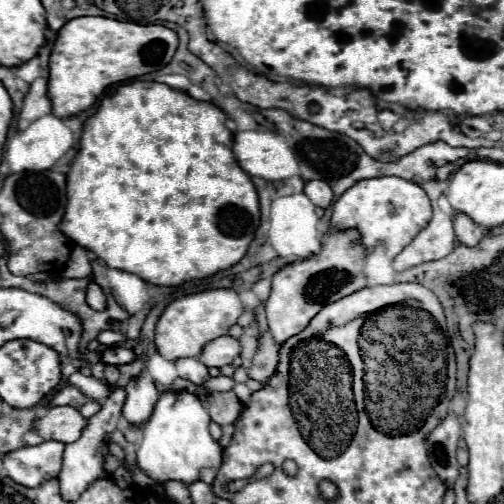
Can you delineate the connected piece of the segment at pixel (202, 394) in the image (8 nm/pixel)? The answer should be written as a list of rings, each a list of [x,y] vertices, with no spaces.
[[[178,358],[176,360],[176,370],[178,370],[180,378],[186,378],[200,388],[196,396],[202,400],[202,404],[208,404],[210,402],[210,392],[206,390],[206,382],[210,380],[208,368],[196,358]]]

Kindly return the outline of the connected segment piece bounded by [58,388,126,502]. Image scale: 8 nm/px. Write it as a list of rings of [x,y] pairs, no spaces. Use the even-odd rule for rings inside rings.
[[[116,388],[112,390],[112,394],[104,400],[102,408],[98,414],[94,414],[90,420],[88,420],[88,426],[84,428],[82,436],[72,442],[72,444],[66,444],[66,450],[64,450],[64,460],[62,460],[62,470],[58,474],[58,484],[60,484],[60,494],[66,502],[74,502],[78,500],[78,496],[82,496],[82,492],[86,492],[86,488],[90,484],[94,484],[96,480],[100,478],[106,478],[106,468],[104,468],[104,462],[106,462],[106,456],[108,456],[108,444],[110,444],[110,438],[112,438],[112,432],[116,430],[118,426],[118,420],[122,418],[122,406],[124,406],[124,400],[126,400],[126,390],[124,388]]]

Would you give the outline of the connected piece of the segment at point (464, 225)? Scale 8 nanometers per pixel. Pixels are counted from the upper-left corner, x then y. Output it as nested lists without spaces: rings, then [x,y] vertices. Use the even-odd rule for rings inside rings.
[[[454,214],[454,232],[456,232],[456,238],[462,246],[468,246],[468,248],[474,248],[480,244],[482,236],[488,234],[486,228],[480,228],[476,226],[466,214]]]

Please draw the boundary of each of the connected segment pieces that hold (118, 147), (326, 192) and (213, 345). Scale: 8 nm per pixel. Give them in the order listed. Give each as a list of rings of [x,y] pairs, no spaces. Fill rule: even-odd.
[[[140,80],[122,84],[112,96],[106,96],[100,102],[98,112],[92,118],[88,118],[84,124],[84,132],[80,138],[80,152],[74,158],[70,172],[66,176],[68,204],[60,224],[62,234],[66,234],[78,246],[94,252],[100,260],[104,260],[106,266],[124,272],[134,272],[136,276],[142,276],[142,280],[154,286],[180,286],[190,280],[204,280],[220,270],[228,270],[234,264],[238,264],[246,256],[248,246],[254,240],[254,232],[260,226],[260,204],[250,176],[242,172],[242,168],[238,166],[232,154],[232,132],[224,126],[224,122],[226,122],[226,114],[218,106],[198,102],[184,92],[172,90],[166,84],[140,82]]]
[[[312,180],[304,186],[304,194],[312,200],[314,206],[318,208],[328,208],[332,204],[332,190],[324,180]]]
[[[220,336],[216,340],[212,340],[210,344],[206,344],[206,348],[202,350],[200,360],[206,366],[216,366],[222,368],[226,364],[232,364],[232,360],[242,352],[242,342],[238,338],[232,336]]]

